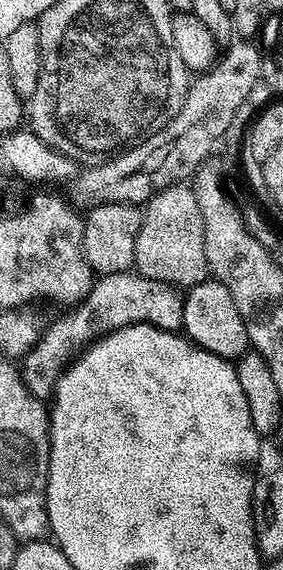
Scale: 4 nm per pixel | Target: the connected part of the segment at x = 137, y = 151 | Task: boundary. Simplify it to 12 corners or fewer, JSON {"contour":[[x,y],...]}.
{"contour":[[232,40],[163,128],[75,179],[91,208],[187,183],[261,82]]}

